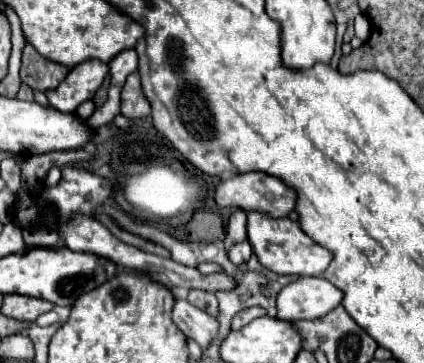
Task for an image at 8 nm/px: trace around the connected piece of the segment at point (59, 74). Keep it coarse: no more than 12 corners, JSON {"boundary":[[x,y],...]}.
{"boundary":[[26,42],[20,78],[30,88],[56,88],[68,66],[40,56]]}

